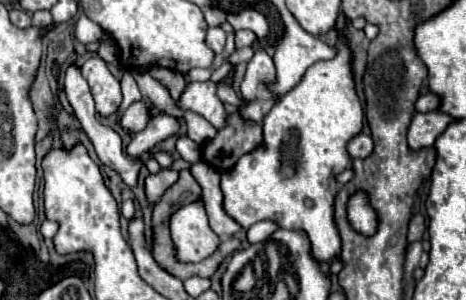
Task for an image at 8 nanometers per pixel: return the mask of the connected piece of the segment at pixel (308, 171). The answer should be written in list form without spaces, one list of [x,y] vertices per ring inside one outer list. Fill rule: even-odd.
[[[343,41],[337,43],[337,49],[339,49],[339,55],[337,55],[335,59],[313,63],[313,65],[307,69],[307,73],[305,73],[305,77],[301,79],[301,83],[299,83],[297,87],[293,87],[287,95],[283,95],[283,97],[279,99],[279,103],[275,103],[275,107],[267,113],[267,117],[263,119],[263,135],[265,135],[265,139],[263,139],[263,147],[265,147],[265,149],[259,149],[259,151],[255,151],[255,153],[251,153],[251,155],[241,157],[233,171],[221,173],[221,191],[223,191],[223,195],[225,195],[225,201],[223,201],[225,211],[227,211],[227,213],[229,213],[229,215],[231,215],[231,217],[241,225],[241,227],[249,229],[253,223],[263,221],[263,219],[269,219],[269,221],[279,223],[283,229],[303,229],[303,231],[307,231],[307,235],[309,235],[309,239],[311,239],[311,245],[315,247],[315,259],[319,259],[319,261],[335,261],[335,259],[339,257],[339,253],[341,253],[341,239],[339,239],[339,233],[337,233],[337,227],[335,227],[335,219],[333,219],[333,197],[335,197],[335,187],[337,187],[335,177],[337,177],[337,175],[347,167],[347,163],[349,163],[349,159],[347,159],[347,149],[345,149],[345,147],[347,147],[347,141],[353,139],[353,137],[361,131],[361,127],[363,127],[363,109],[361,109],[359,99],[357,99],[357,93],[355,93],[353,71],[351,71],[351,51],[347,49],[347,45],[345,45]],[[297,155],[299,155],[299,167],[297,167],[295,171],[291,171],[291,169],[295,167]]]

